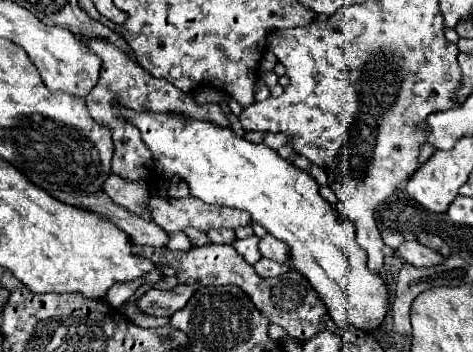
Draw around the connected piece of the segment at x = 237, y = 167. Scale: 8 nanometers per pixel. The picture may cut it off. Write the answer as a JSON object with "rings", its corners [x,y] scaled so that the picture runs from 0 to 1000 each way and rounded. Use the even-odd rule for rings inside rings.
{"rings":[[[239,295],[243,318],[260,330],[268,347],[281,347],[298,369],[298,392],[307,415],[323,438],[328,489],[340,506],[383,500],[400,523],[408,557],[433,568],[438,580],[488,585],[531,608],[531,625],[552,636],[573,670],[603,688],[615,710],[619,756],[662,807],[662,824],[687,858],[696,892],[704,898],[717,932],[759,932],[767,943],[789,943],[818,892],[822,830],[814,801],[801,778],[780,773],[776,761],[776,722],[751,693],[751,648],[742,636],[721,636],[712,619],[708,591],[674,557],[674,528],[649,483],[628,477],[619,460],[594,449],[577,420],[539,403],[526,403],[501,386],[488,364],[471,364],[463,352],[438,341],[408,341],[383,330],[378,318],[323,318],[298,313],[285,318],[281,307],[264,307],[260,295]]]}

